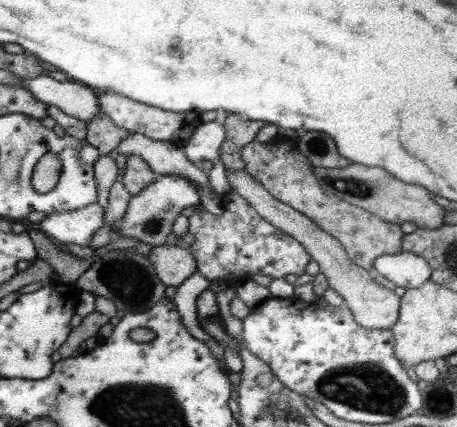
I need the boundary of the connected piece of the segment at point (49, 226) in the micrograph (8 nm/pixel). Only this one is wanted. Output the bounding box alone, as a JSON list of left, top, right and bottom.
[39,202,105,247]

